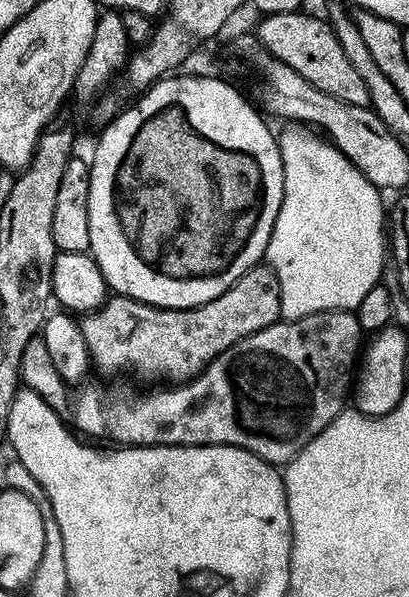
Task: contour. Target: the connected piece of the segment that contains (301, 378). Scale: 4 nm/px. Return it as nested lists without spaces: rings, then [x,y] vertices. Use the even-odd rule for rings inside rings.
[[[319,310],[317,314],[308,314],[305,318],[293,318],[291,320],[281,320],[270,324],[266,328],[262,328],[258,332],[254,332],[250,336],[246,336],[242,340],[238,340],[238,344],[234,344],[230,348],[226,348],[226,352],[222,352],[213,362],[208,364],[205,370],[200,371],[195,378],[188,379],[187,382],[179,384],[160,384],[157,390],[144,390],[139,394],[130,386],[116,386],[113,390],[108,390],[104,394],[104,390],[100,386],[88,386],[84,384],[79,387],[77,394],[71,394],[69,383],[62,380],[62,376],[58,376],[58,368],[54,368],[54,363],[50,361],[50,352],[46,352],[46,344],[43,337],[37,336],[30,340],[30,344],[26,344],[26,352],[22,356],[22,364],[20,365],[20,376],[23,385],[29,391],[38,392],[38,396],[42,396],[42,400],[46,400],[46,404],[50,404],[50,408],[54,408],[61,418],[68,420],[72,418],[76,424],[75,429],[81,435],[87,436],[92,440],[100,440],[96,438],[108,437],[112,444],[125,446],[237,446],[243,450],[248,450],[254,456],[258,456],[262,460],[273,464],[287,464],[291,462],[292,457],[298,453],[314,436],[318,436],[318,432],[322,432],[322,428],[326,428],[326,424],[330,424],[340,415],[341,410],[345,409],[346,399],[350,394],[350,387],[354,382],[354,371],[358,366],[358,355],[362,350],[362,331],[355,313],[347,310]]]

